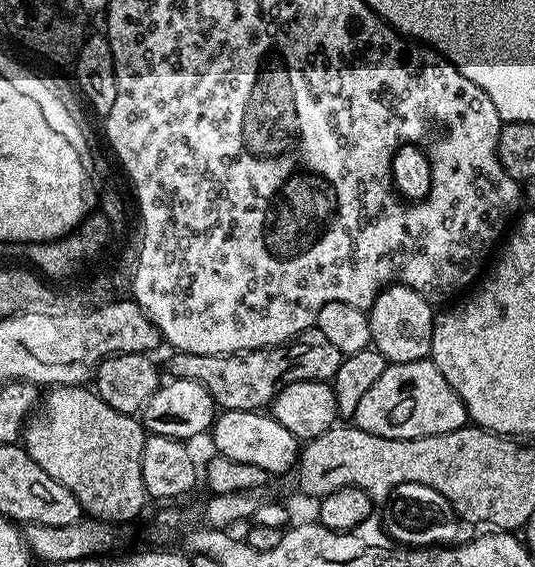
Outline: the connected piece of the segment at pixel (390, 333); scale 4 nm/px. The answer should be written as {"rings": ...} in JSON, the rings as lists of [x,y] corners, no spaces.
{"rings":[[[389,284],[377,294],[368,310],[372,346],[387,362],[423,362],[432,352],[433,303],[409,286]]]}

